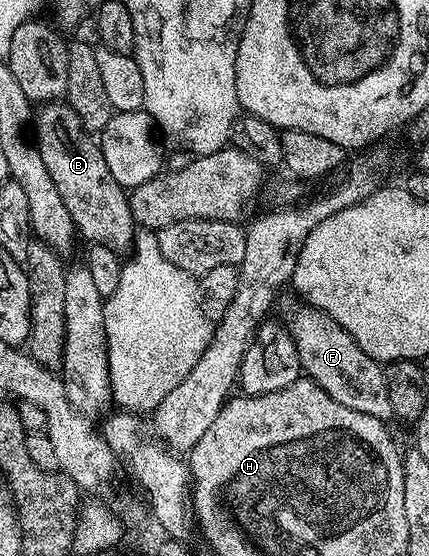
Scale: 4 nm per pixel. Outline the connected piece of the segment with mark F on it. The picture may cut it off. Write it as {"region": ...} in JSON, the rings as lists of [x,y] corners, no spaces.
{"region":[[[291,295],[279,297],[278,316],[293,336],[303,375],[322,386],[334,402],[342,402],[342,406],[350,406],[350,410],[362,410],[362,414],[370,414],[379,420],[391,421],[393,415],[390,394],[386,394],[385,365],[370,358],[370,354],[354,342],[352,335],[341,324],[334,322],[334,318],[330,318],[330,314],[318,310],[299,295]]]}

